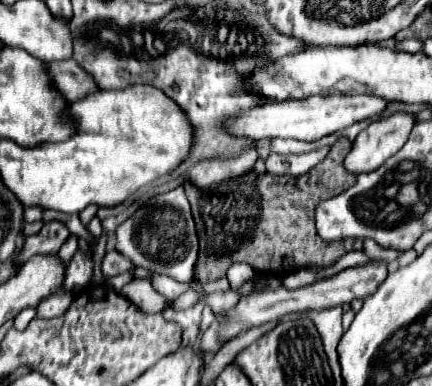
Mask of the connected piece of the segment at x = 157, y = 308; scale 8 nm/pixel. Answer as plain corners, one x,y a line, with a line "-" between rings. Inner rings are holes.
134,277
120,293
147,314
161,312
167,305
167,299
156,292
147,279

